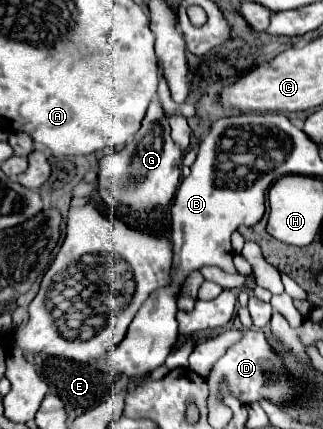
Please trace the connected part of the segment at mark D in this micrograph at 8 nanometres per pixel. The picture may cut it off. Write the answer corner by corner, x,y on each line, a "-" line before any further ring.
260,329
244,331
240,341
230,345
226,353
214,363
206,379
210,387
210,395
218,395
218,385
222,379
230,383
230,391
246,405
260,401
260,399
270,399
274,403
286,403
286,401
294,401
296,395
302,395
302,389
288,381
284,367
280,365
278,357
272,353
266,341
266,335

